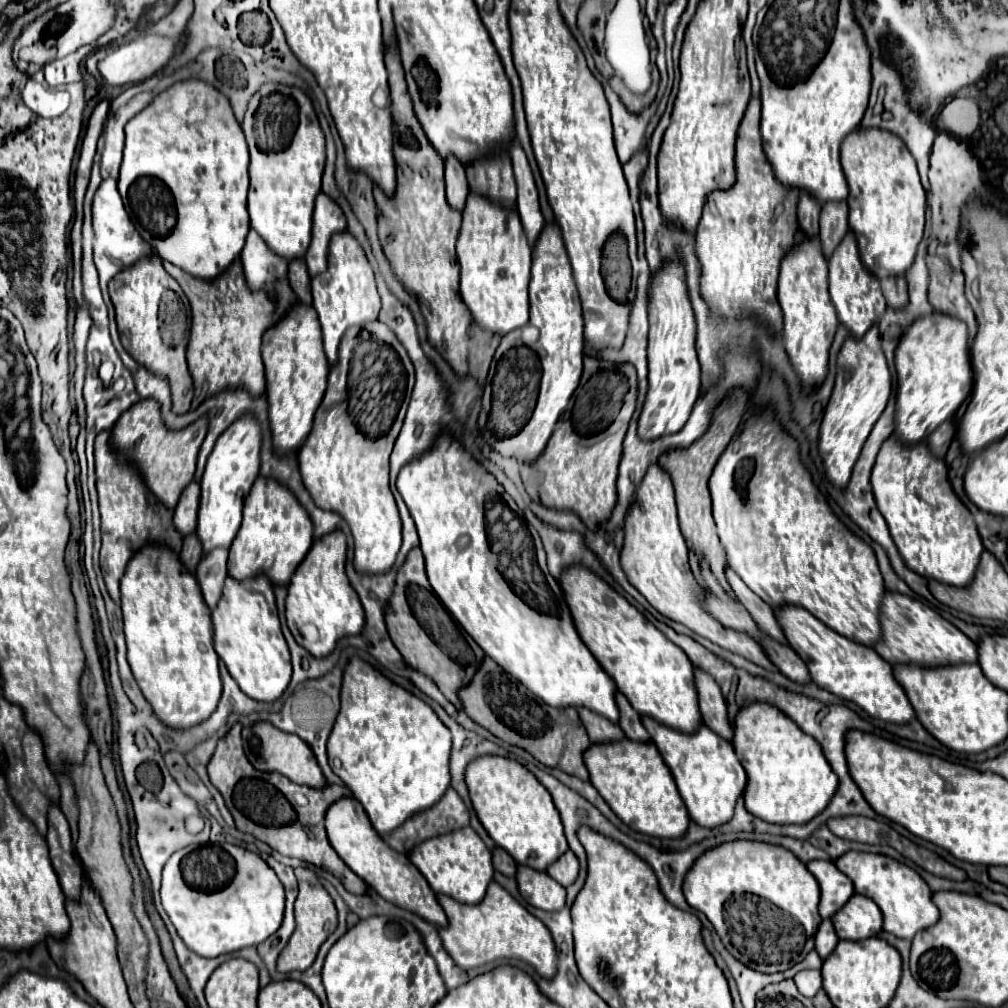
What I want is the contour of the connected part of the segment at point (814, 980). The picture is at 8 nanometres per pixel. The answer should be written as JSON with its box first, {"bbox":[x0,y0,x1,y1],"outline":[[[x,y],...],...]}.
{"bbox":[793,970,823,998],"outline":[[[803,970],[793,980],[795,980],[799,992],[807,998],[813,998],[823,988],[823,978],[821,978],[819,970]]]}

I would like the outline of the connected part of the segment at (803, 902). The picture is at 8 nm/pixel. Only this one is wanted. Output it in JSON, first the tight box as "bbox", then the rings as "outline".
{"bbox":[683,840,821,954],"outline":[[[737,840],[707,850],[699,858],[699,864],[695,864],[695,868],[691,870],[691,876],[687,876],[687,888],[683,888],[683,894],[691,908],[703,912],[709,918],[709,922],[717,930],[727,950],[731,950],[731,954],[735,952],[729,944],[727,926],[723,920],[723,908],[725,902],[735,894],[755,894],[759,898],[773,902],[775,906],[789,912],[803,924],[807,938],[813,938],[821,924],[821,916],[817,910],[819,906],[817,880],[811,876],[811,872],[807,872],[807,866],[795,858],[795,854],[791,854],[781,846],[771,846],[763,842]]]}

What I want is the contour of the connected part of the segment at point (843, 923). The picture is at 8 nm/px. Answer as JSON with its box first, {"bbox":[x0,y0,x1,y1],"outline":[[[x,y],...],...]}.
{"bbox":[831,894,883,940],"outline":[[[855,894],[831,922],[841,940],[867,940],[883,930],[881,910],[867,896],[859,894]]]}

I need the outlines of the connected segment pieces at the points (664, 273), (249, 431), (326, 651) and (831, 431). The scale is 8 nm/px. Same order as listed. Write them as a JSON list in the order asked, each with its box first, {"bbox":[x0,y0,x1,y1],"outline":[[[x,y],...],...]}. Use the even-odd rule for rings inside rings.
[{"bbox":[637,262,699,442],"outline":[[[679,262],[665,264],[659,268],[651,282],[649,294],[649,388],[637,420],[637,436],[643,442],[679,432],[695,400],[699,398],[699,360],[695,352],[695,318],[687,296],[685,272]]]},{"bbox":[197,416,261,554],"outline":[[[243,416],[219,436],[201,480],[201,504],[199,504],[199,522],[197,538],[203,546],[203,554],[213,552],[215,548],[229,548],[237,530],[241,526],[243,502],[259,476],[259,446],[261,446],[261,428],[251,416]]]},{"bbox":[285,532,363,658],"outline":[[[341,532],[323,536],[319,544],[313,544],[289,584],[289,594],[285,600],[287,626],[295,642],[315,658],[329,656],[341,638],[357,636],[363,630],[363,606],[359,604],[359,598],[347,580],[345,556],[347,544]],[[307,628],[313,630],[313,636],[307,632]]]},{"bbox":[817,326,891,490],"outline":[[[877,326],[871,328],[871,332],[867,332],[863,344],[855,344],[855,340],[845,340],[837,356],[835,388],[823,414],[823,422],[819,428],[819,444],[817,444],[825,474],[835,488],[843,490],[849,484],[853,464],[873,424],[885,410],[889,394],[891,394],[891,374],[879,344]]]}]

